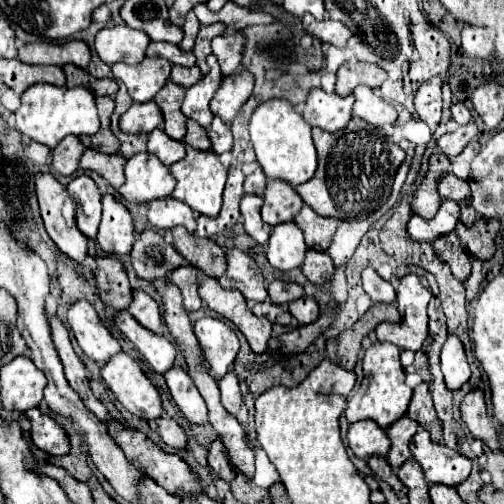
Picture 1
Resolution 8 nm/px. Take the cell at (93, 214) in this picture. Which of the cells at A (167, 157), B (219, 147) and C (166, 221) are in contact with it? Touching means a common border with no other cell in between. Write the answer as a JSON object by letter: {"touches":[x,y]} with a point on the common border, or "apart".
{"A":"apart","B":"apart","C":"apart"}

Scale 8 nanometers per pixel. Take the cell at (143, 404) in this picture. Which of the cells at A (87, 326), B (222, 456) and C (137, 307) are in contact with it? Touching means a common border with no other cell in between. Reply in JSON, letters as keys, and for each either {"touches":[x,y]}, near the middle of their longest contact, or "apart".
{"A":{"touches":[110,356]},"B":"apart","C":"apart"}

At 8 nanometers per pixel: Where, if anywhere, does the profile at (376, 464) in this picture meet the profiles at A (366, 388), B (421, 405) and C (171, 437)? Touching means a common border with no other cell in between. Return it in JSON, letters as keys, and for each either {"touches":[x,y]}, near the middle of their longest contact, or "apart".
{"A":"apart","B":"apart","C":"apart"}

